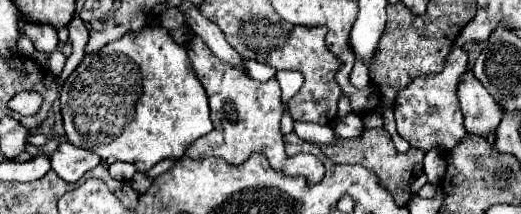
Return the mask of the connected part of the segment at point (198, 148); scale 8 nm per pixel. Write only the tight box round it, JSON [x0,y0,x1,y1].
[187,38,325,182]

